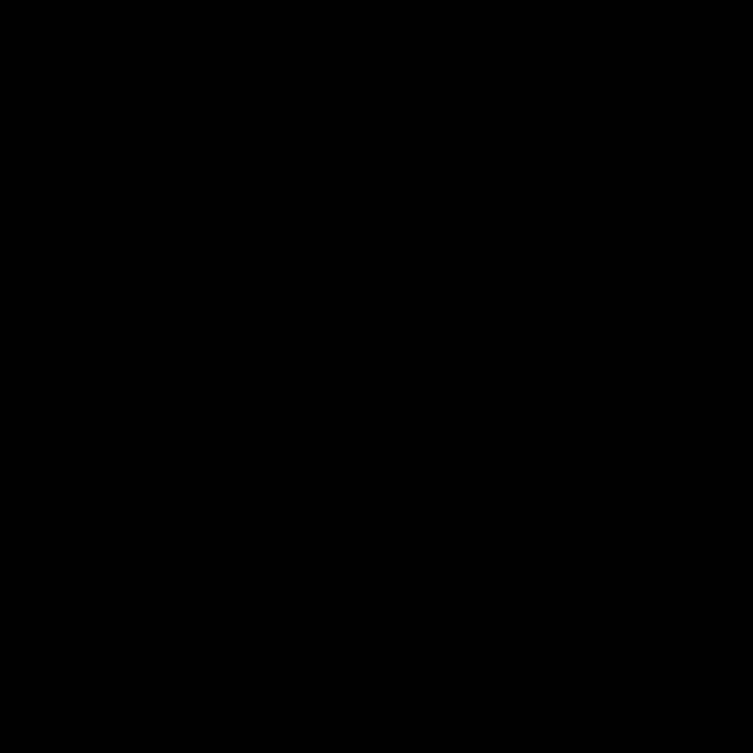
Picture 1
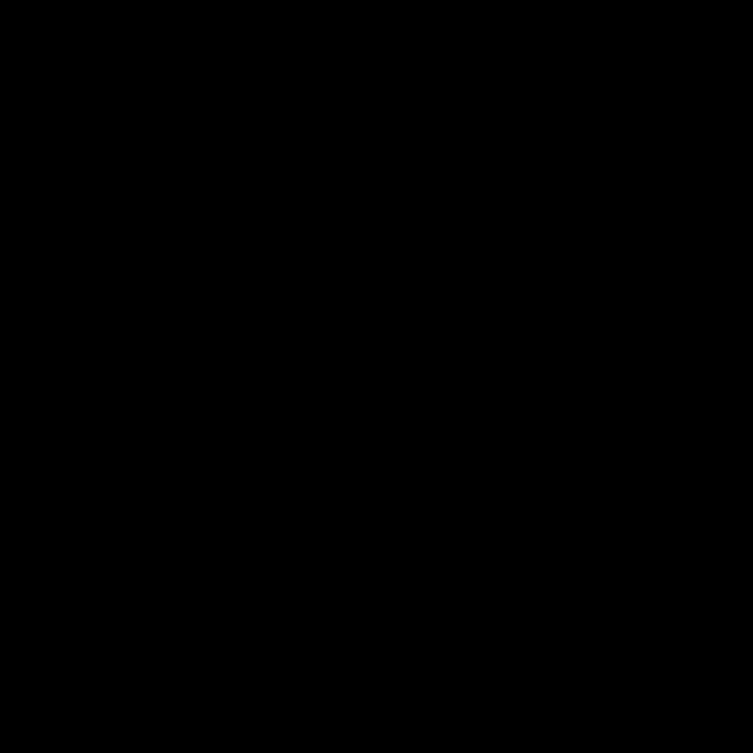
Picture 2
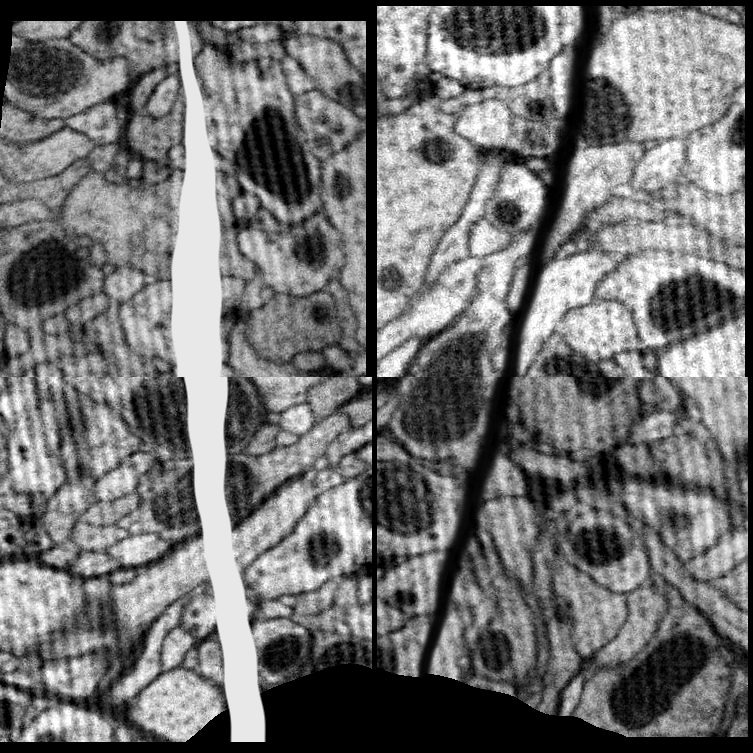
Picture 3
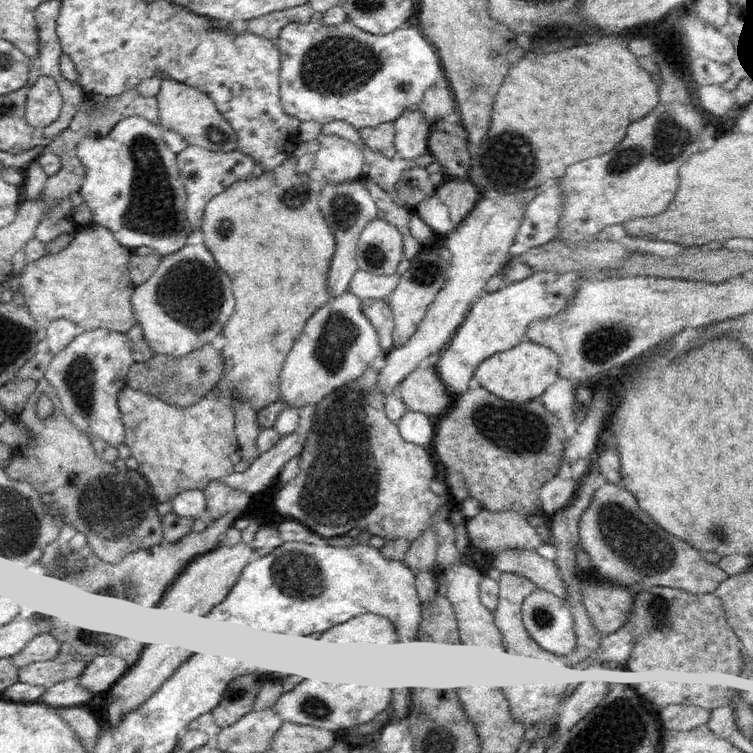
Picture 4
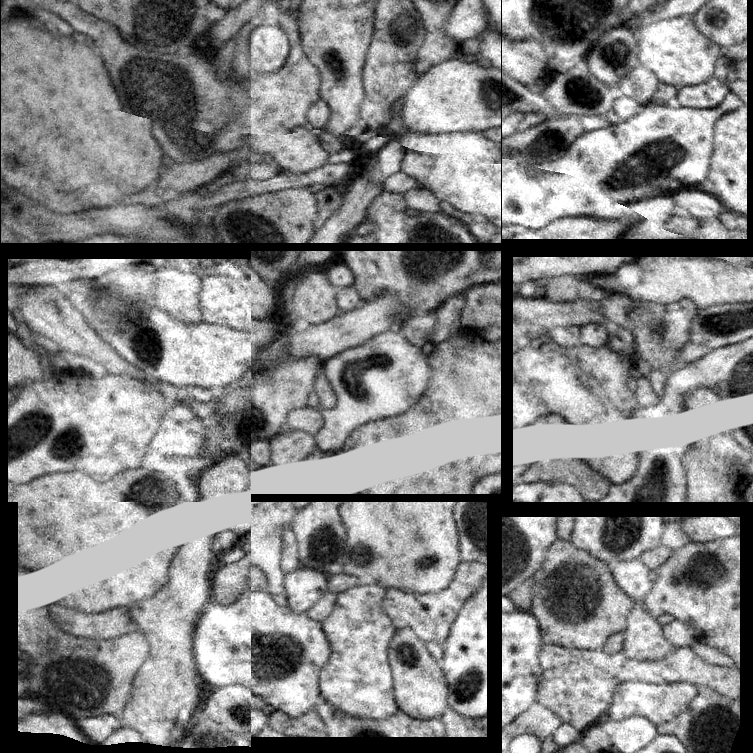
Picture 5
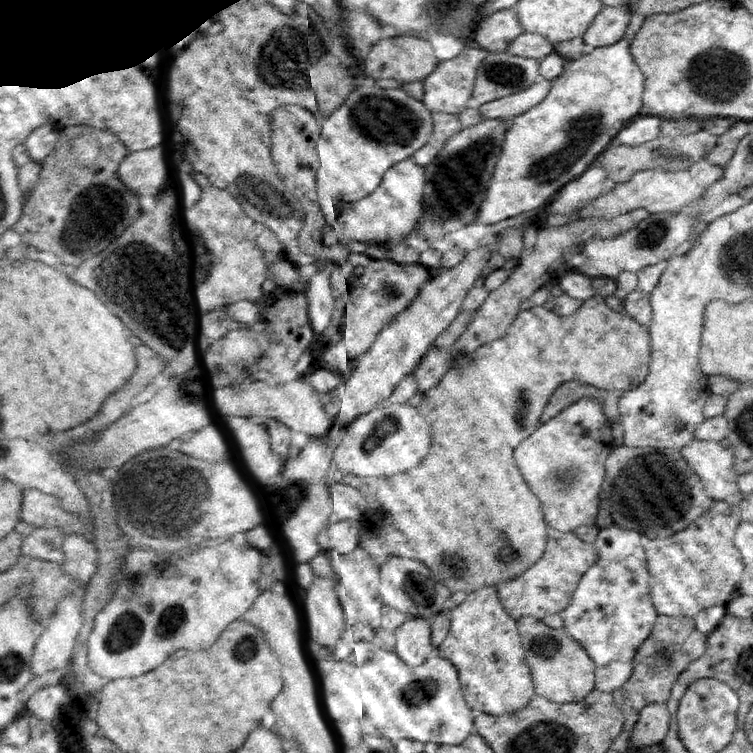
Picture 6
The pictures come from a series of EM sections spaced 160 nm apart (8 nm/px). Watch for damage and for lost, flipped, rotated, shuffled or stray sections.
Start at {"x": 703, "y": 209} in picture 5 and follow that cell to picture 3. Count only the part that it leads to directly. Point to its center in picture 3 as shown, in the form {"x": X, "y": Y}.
{"x": 87, "y": 566}

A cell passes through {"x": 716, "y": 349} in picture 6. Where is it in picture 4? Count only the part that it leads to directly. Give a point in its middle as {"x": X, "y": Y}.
{"x": 117, "y": 510}

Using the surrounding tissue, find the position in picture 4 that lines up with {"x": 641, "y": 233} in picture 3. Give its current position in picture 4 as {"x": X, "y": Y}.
{"x": 559, "y": 261}

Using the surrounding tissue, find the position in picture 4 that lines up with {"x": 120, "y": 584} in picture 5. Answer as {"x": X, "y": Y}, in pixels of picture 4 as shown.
{"x": 532, "y": 94}

